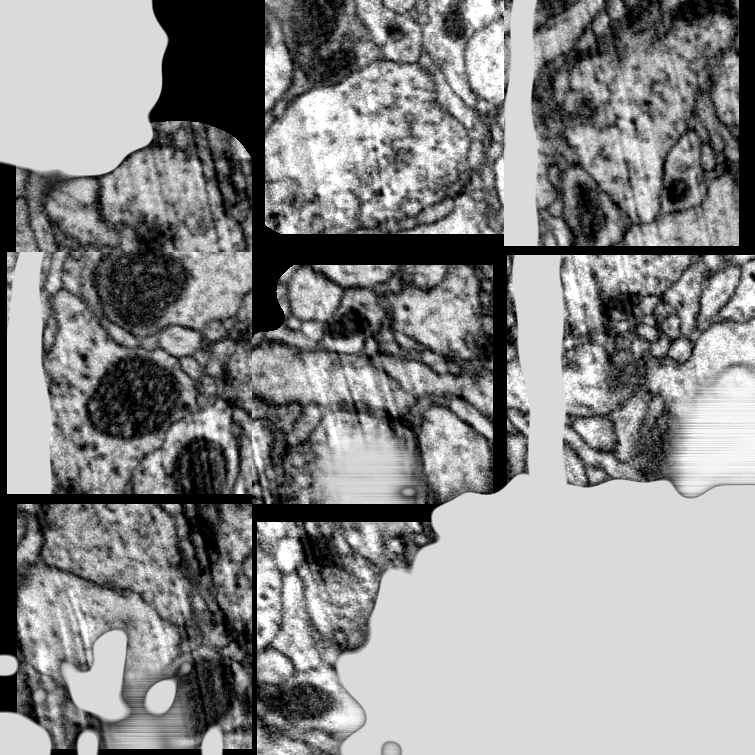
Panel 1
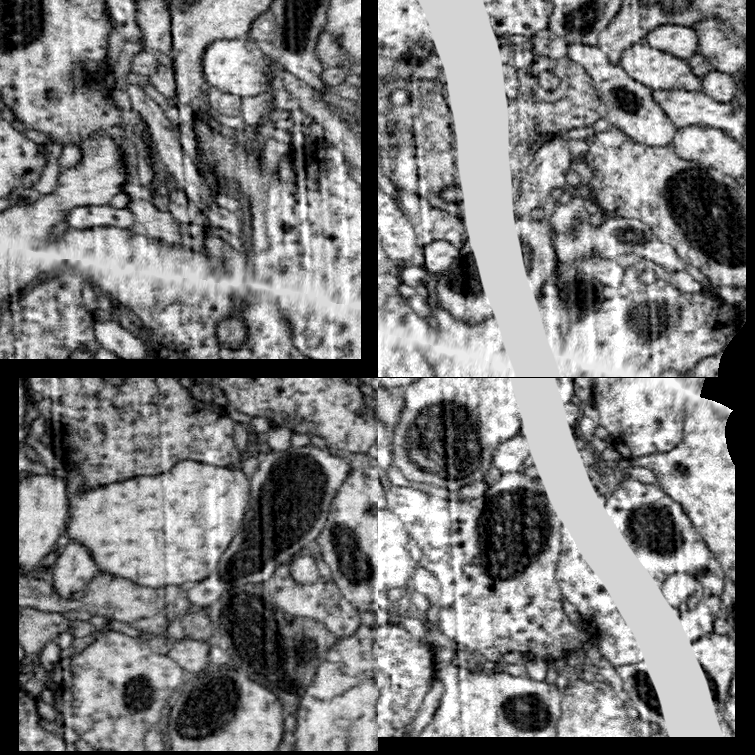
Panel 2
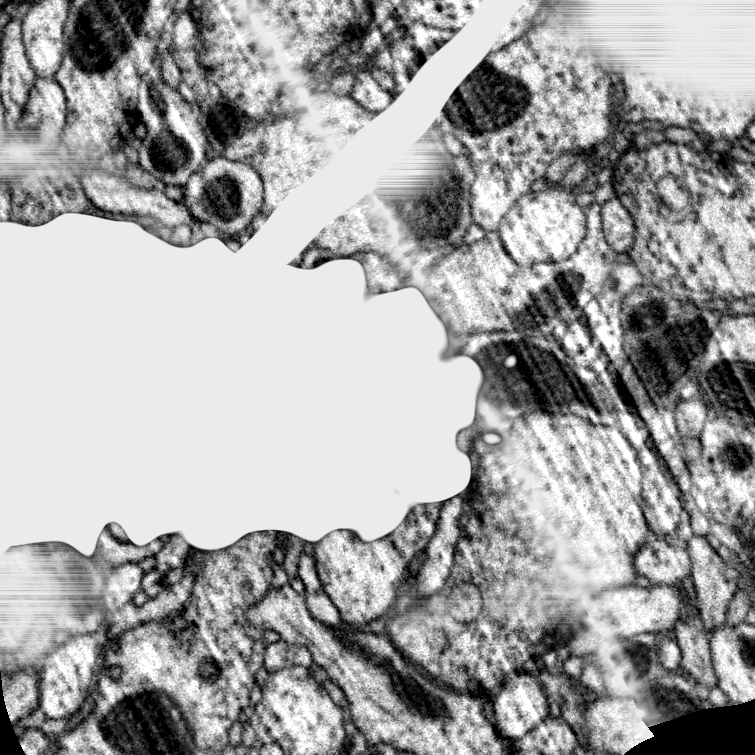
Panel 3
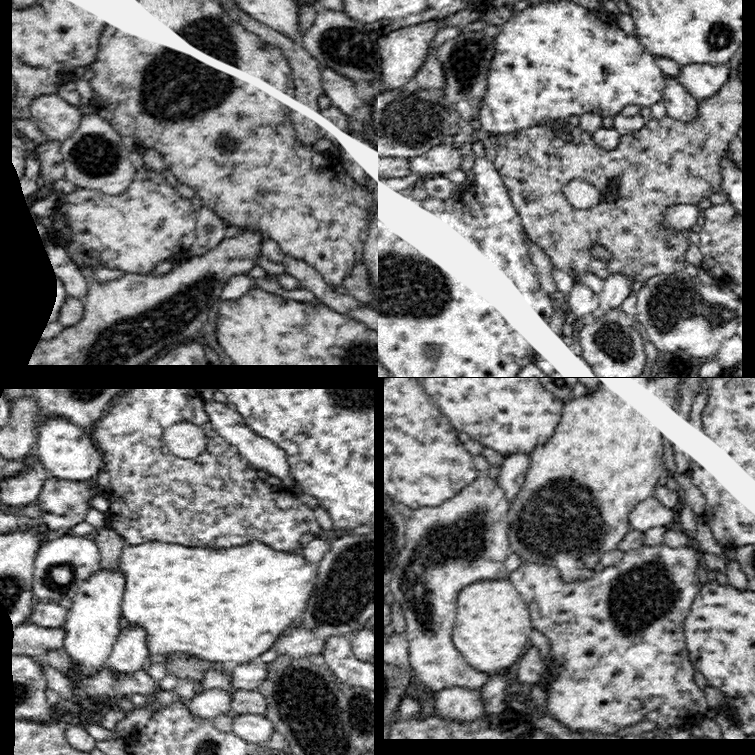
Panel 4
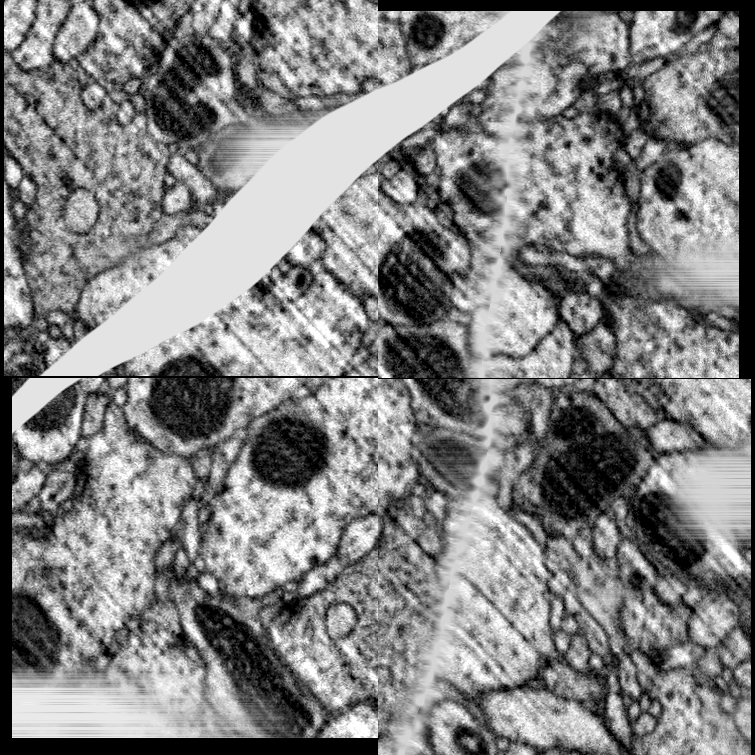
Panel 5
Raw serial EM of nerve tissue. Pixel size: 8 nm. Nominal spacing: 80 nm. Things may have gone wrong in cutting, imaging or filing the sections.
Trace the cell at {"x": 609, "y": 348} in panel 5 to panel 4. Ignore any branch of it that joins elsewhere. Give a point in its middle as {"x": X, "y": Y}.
{"x": 464, "y": 704}

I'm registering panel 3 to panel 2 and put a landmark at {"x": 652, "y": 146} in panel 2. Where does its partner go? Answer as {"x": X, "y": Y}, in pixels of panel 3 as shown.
{"x": 63, "y": 95}

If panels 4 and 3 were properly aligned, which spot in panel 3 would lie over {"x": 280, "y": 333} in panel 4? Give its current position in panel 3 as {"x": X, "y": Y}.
{"x": 350, "y": 550}

